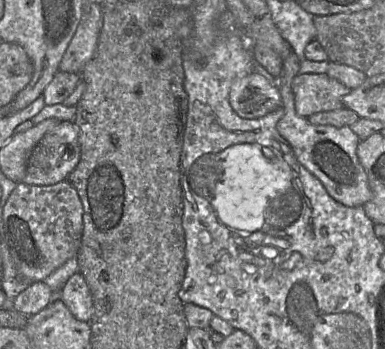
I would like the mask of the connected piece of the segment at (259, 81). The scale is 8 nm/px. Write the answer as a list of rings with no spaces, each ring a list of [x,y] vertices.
[[[256,72],[232,83],[229,102],[232,109],[245,119],[261,118],[282,107],[279,88]]]

